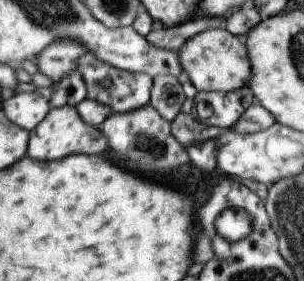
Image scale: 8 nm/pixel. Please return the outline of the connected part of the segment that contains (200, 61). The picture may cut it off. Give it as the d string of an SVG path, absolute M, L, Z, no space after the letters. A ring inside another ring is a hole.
M224 27L208 29L189 39L179 50L179 61L183 71L191 79L198 91L237 91L249 87L251 63L245 47L245 39L233 35Z

